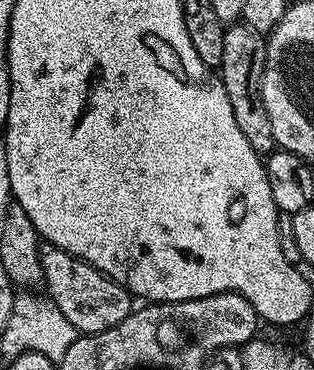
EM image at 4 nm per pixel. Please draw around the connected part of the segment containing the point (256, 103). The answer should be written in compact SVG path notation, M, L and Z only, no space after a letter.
M236 22L224 31L223 37L225 38L225 54L223 55L221 79L225 86L225 94L229 94L229 106L233 106L233 118L237 118L237 127L240 128L241 134L245 134L249 146L253 146L255 152L270 154L277 148L273 138L273 126L269 126L269 114L265 114L265 106L253 87L258 85L263 74L265 58L267 57L267 36L257 31L256 28L249 27L248 24Z

